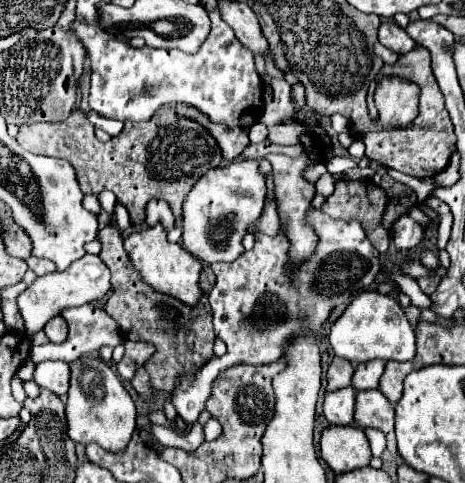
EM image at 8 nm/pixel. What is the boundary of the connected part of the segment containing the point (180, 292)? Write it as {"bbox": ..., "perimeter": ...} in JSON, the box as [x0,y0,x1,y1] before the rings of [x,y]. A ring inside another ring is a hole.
{"bbox":[125,225,203,305],"perimeter":[[[155,225],[155,227],[147,227],[147,229],[131,233],[125,239],[125,251],[129,253],[135,269],[141,273],[141,277],[149,285],[153,285],[153,289],[159,289],[159,293],[177,297],[179,301],[185,301],[187,305],[195,305],[199,301],[201,289],[197,281],[199,281],[199,273],[203,265],[197,257],[193,257],[179,243],[169,243],[167,231],[163,225]]]}

